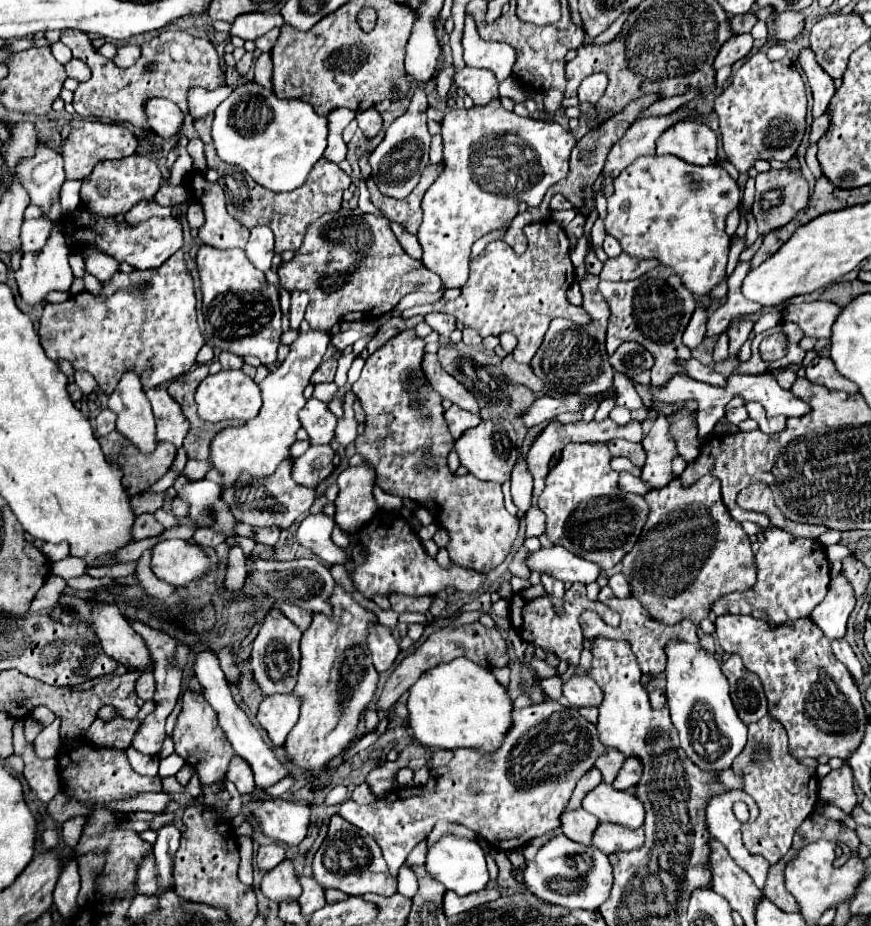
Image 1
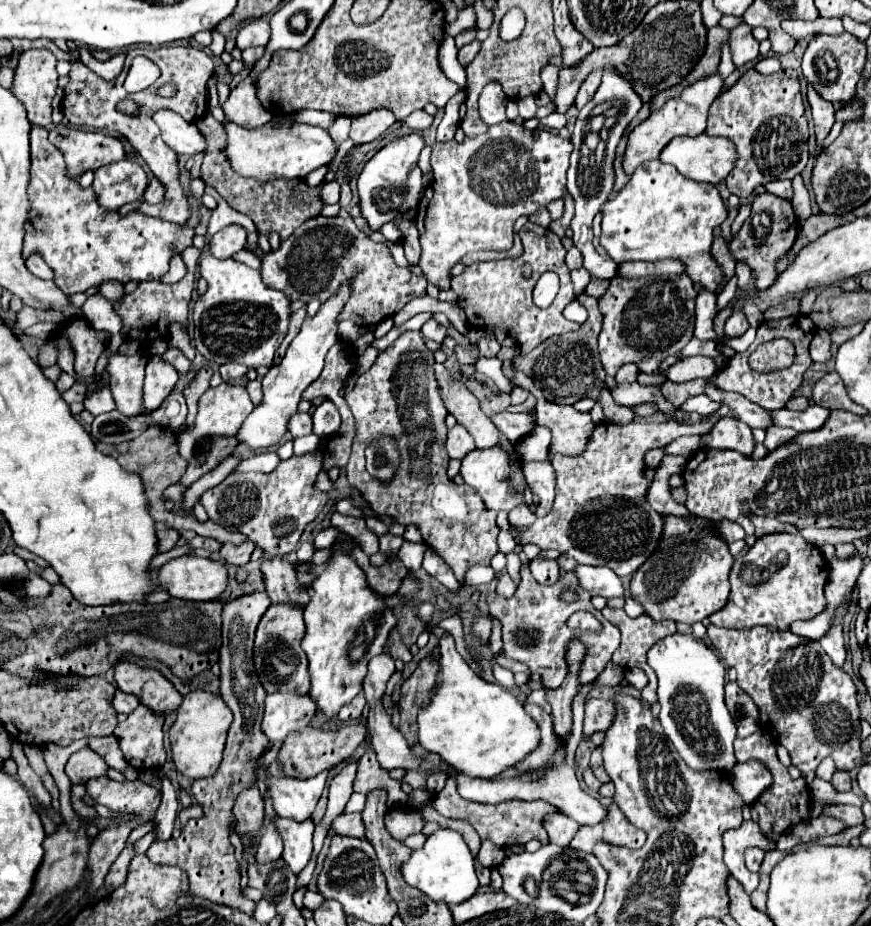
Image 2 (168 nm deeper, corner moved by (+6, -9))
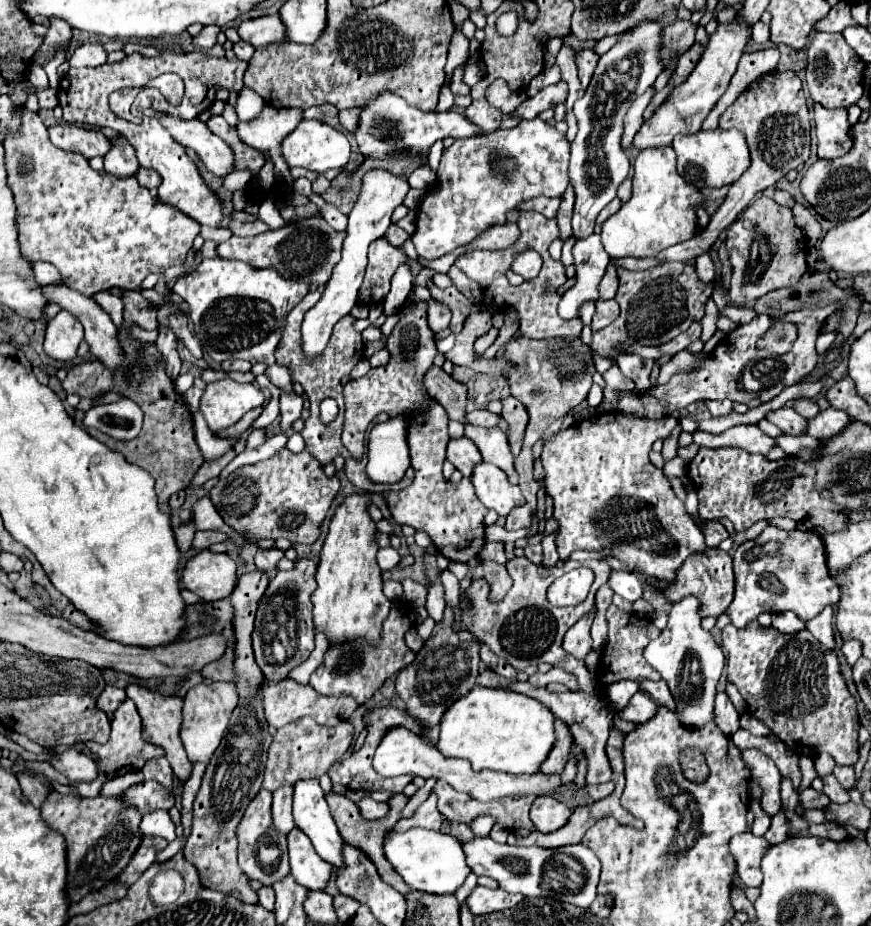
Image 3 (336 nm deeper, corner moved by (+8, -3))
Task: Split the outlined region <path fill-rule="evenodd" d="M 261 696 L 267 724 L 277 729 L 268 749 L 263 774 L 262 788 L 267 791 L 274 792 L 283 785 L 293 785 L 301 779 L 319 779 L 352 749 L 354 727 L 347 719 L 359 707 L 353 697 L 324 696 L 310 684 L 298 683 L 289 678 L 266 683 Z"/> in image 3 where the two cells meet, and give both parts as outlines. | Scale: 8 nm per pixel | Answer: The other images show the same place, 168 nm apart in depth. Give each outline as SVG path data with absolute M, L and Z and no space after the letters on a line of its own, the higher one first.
M284 679L278 682L269 682L264 685L261 691L263 696L263 706L265 719L268 726L282 728L301 719L301 717L311 717L322 726L336 726L346 721L359 707L359 703L349 696L324 696L317 693L310 684L302 684L294 679Z
M301 717L278 728L268 749L262 788L274 792L283 785L293 785L301 779L319 779L329 773L334 763L345 758L344 754L352 749L354 741L354 727L347 720L328 727L320 725L311 717Z

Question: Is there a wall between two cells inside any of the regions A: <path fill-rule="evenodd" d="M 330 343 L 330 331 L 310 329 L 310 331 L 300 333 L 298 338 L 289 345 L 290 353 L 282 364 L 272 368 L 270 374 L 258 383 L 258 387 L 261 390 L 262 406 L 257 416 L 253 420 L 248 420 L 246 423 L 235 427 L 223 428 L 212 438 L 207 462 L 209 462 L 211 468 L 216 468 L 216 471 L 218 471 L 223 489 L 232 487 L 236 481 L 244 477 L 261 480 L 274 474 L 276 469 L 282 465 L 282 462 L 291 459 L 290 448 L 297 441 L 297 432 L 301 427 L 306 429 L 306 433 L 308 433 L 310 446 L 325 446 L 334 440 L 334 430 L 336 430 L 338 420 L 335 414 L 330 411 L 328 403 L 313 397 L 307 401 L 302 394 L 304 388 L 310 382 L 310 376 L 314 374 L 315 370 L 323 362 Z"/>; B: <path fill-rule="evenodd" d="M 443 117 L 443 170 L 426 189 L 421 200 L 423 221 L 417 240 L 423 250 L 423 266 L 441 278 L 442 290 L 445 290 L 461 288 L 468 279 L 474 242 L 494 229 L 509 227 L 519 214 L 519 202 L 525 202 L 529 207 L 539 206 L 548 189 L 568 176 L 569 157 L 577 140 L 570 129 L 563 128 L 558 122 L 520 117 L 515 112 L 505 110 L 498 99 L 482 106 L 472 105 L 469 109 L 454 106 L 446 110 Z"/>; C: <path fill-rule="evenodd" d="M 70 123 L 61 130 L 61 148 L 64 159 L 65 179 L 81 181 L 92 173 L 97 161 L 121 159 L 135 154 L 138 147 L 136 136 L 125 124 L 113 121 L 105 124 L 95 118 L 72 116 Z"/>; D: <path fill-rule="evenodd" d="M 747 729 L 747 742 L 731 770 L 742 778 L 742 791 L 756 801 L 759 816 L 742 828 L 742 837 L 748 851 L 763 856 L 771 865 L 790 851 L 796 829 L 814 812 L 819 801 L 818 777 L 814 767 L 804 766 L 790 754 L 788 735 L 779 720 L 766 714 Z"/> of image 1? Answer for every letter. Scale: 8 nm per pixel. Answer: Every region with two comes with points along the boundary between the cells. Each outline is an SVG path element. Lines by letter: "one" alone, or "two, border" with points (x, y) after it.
A: two, border (306, 400), (298, 412), (301, 426)
B: one
C: one
D: one

